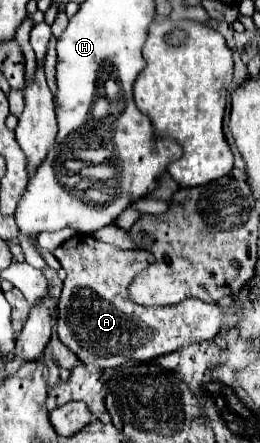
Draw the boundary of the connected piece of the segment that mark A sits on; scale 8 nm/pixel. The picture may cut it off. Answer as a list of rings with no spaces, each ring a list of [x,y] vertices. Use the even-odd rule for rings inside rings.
[[[75,235],[59,245],[53,255],[67,271],[57,305],[57,333],[85,365],[107,369],[119,367],[131,359],[149,361],[185,345],[213,339],[221,327],[235,327],[239,319],[233,307],[221,311],[219,305],[209,305],[201,299],[185,299],[173,307],[161,309],[133,303],[127,289],[134,277],[154,262],[149,251],[123,250],[91,235]],[[137,325],[145,329],[145,335],[137,335]]]

